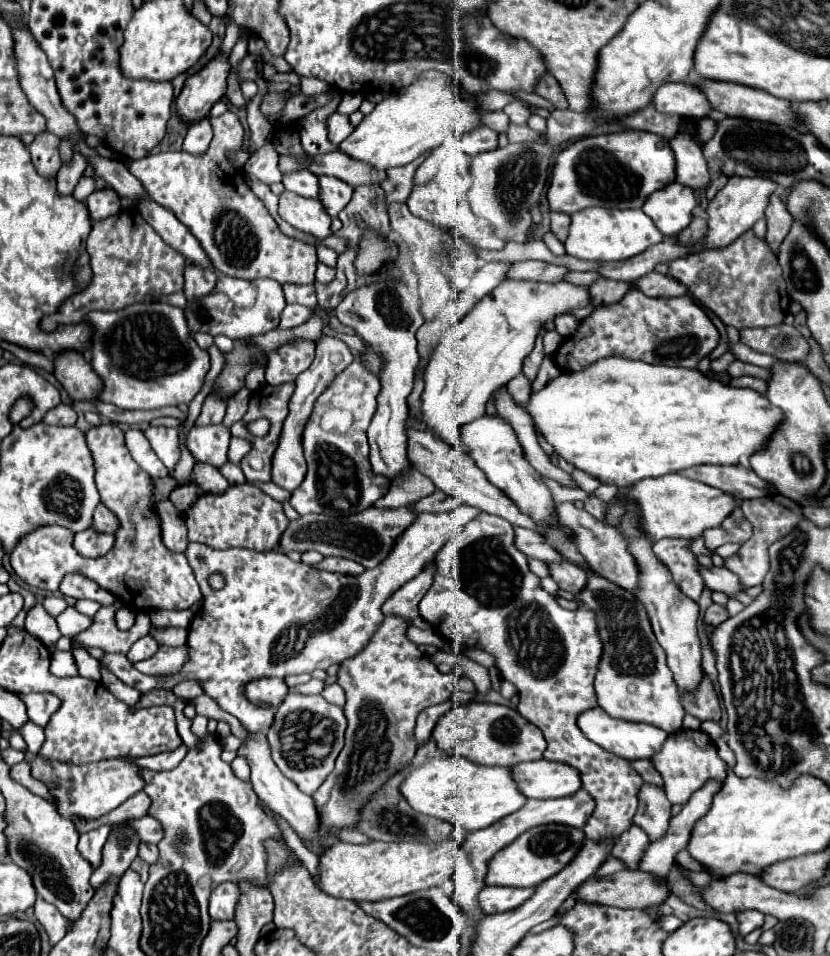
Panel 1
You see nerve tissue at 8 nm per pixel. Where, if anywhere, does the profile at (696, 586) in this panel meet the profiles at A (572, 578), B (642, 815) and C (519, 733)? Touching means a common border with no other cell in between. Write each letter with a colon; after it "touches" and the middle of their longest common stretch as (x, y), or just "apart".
A: apart
B: apart
C: apart

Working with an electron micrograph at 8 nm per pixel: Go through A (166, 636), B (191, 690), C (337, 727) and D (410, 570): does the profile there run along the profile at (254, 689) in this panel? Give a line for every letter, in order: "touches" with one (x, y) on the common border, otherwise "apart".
A: apart
B: apart
C: touches (283, 699)
D: touches (252, 701)

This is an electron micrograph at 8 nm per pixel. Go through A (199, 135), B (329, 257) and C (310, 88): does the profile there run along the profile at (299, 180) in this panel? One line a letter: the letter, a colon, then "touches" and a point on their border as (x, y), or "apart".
A: apart
B: apart
C: apart

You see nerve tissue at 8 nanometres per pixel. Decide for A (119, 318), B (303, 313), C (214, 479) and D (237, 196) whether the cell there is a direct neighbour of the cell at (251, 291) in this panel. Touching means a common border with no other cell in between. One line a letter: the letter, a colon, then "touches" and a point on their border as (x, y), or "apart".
A: touches (186, 321)
B: touches (280, 314)
C: apart
D: touches (251, 279)

